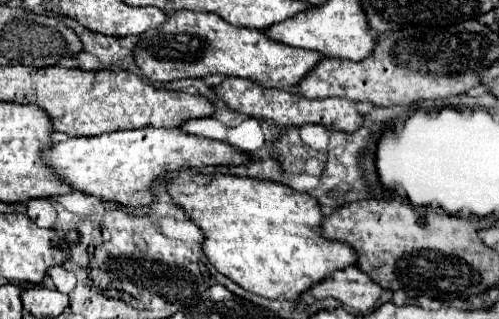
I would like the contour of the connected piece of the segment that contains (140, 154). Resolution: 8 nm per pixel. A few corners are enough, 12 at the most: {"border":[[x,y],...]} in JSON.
{"border":[[181,128],[69,138],[45,150],[83,194],[151,204],[167,172],[251,158]]}

